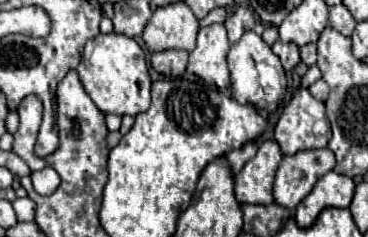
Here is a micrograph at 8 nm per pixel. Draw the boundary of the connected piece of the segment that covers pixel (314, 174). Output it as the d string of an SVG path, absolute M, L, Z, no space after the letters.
M305 149L297 151L295 155L283 157L275 185L273 185L273 197L279 205L287 209L295 209L301 199L305 199L313 185L335 167L335 155L333 151L325 149Z

